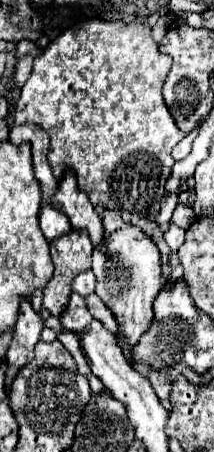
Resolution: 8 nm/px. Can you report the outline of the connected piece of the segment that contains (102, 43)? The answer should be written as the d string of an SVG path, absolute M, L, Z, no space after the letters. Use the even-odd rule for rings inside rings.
M100 19L84 21L78 27L70 27L62 35L58 35L44 49L44 53L34 59L34 71L32 71L30 79L26 81L26 85L22 87L22 95L20 95L18 105L16 105L16 123L20 123L20 125L24 125L24 123L40 125L50 135L48 163L50 163L58 181L64 177L64 173L74 171L80 191L88 193L88 197L94 205L116 211L126 223L134 223L140 217L150 217L152 213L160 211L160 199L164 197L164 179L168 179L168 171L174 165L174 159L172 159L170 153L176 147L176 143L184 137L184 135L180 135L180 129L176 127L176 123L172 123L172 115L170 115L170 111L168 111L168 107L162 99L162 85L164 85L164 79L170 71L170 65L172 65L172 59L168 59L168 55L158 51L158 45L154 43L154 39L150 35L150 27L128 25L128 23L120 23L120 21L108 23L108 21L100 21Z

